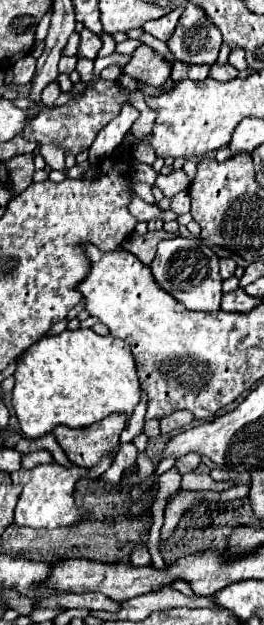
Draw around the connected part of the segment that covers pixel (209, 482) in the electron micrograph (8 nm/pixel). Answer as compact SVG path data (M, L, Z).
M195 471L183 475L183 479L181 479L181 489L211 489L211 491L223 491L223 489L229 489L229 487L233 487L231 481L217 483L209 475L195 473Z

